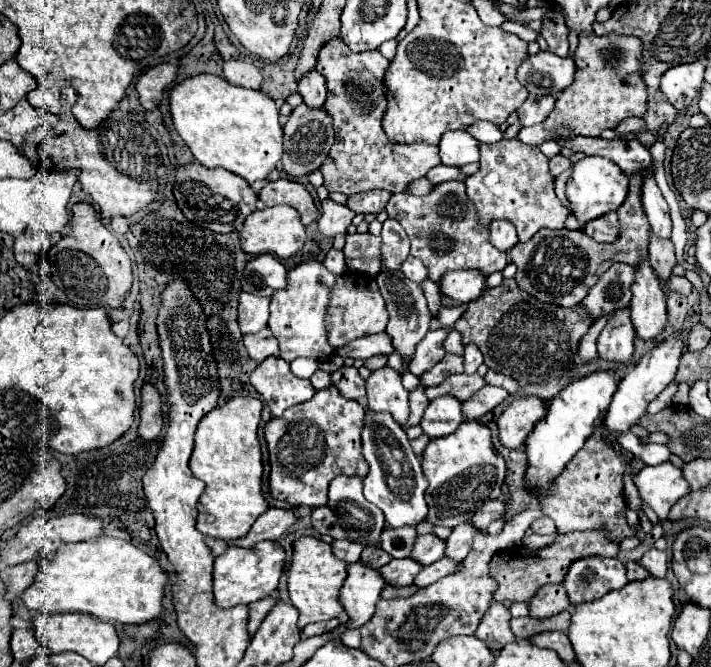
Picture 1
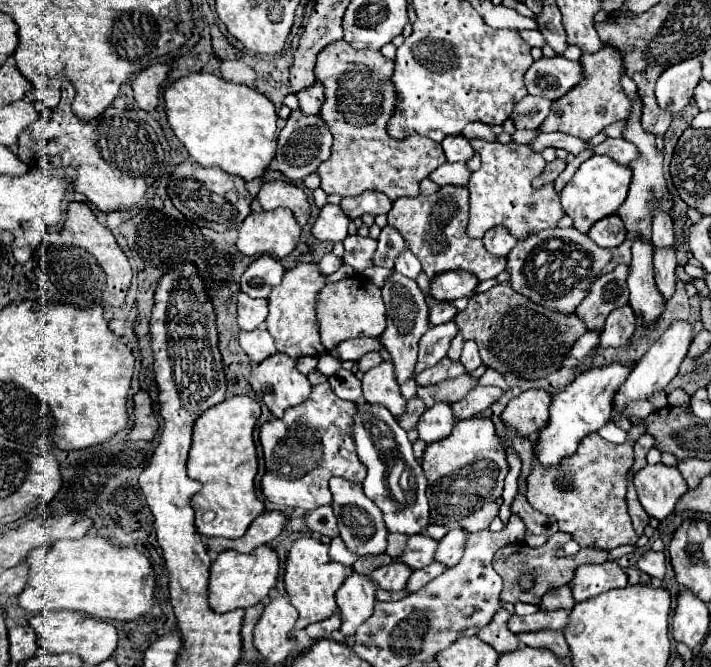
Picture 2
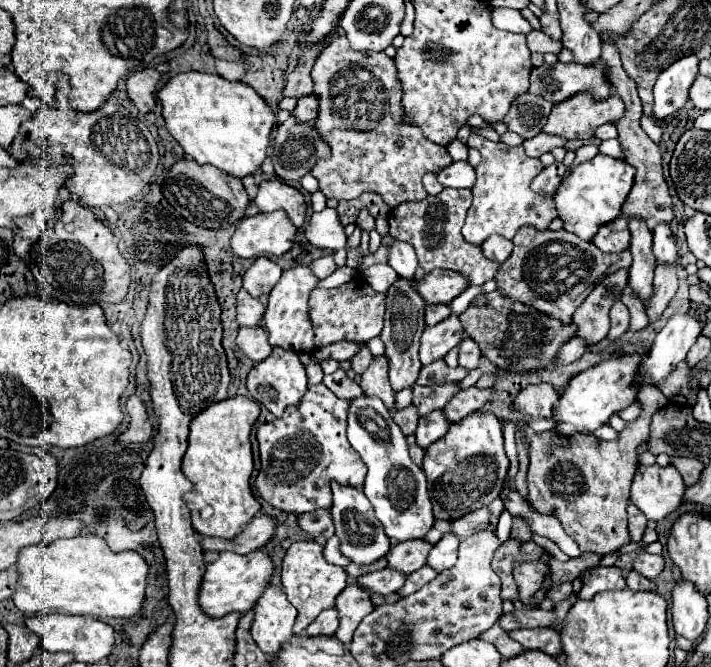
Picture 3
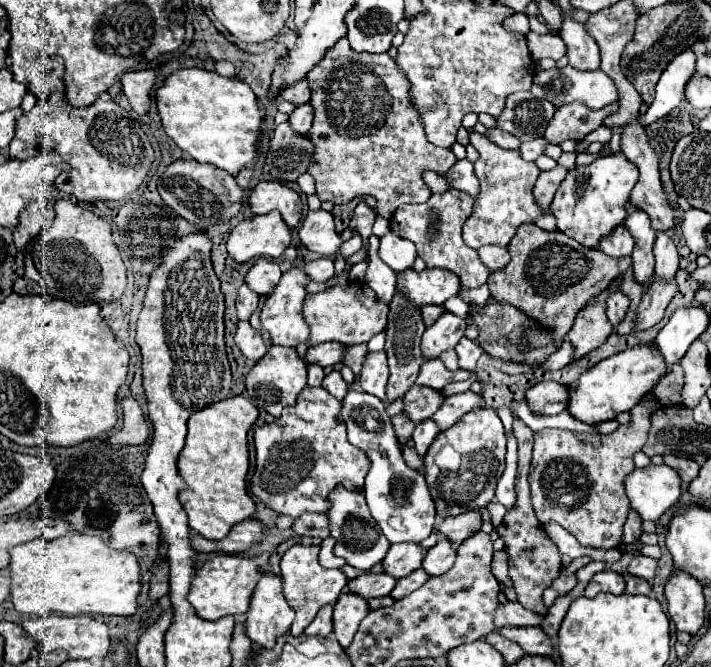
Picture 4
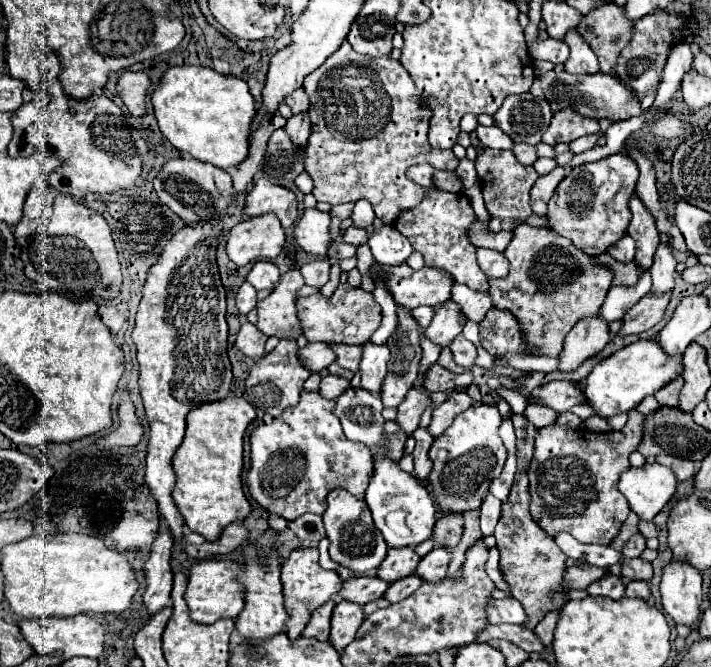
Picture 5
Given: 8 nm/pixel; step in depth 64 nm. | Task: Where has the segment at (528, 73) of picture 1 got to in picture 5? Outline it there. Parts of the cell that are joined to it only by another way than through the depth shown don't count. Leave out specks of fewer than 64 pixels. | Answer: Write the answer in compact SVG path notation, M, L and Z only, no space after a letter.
M550 70L548 74L544 74L540 80L536 80L530 88L530 94L536 98L544 98L548 100L552 112L560 112L566 108L574 108L576 112L580 112L582 116L590 116L592 120L614 120L614 122L622 122L622 120L630 120L632 116L640 116L642 108L640 108L640 98L636 96L636 92L632 92L632 88L628 88L622 80L610 76L610 74L588 74L588 76L574 76L568 72L554 72Z

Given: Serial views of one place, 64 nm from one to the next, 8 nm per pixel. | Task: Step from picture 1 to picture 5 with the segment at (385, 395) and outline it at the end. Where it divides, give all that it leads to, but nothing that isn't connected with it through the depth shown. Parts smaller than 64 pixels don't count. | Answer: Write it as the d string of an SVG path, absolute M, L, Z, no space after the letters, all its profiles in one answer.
M364 344L362 346L362 360L360 360L360 374L362 374L362 388L372 394L378 394L386 376L386 364L390 360L390 350L386 344Z

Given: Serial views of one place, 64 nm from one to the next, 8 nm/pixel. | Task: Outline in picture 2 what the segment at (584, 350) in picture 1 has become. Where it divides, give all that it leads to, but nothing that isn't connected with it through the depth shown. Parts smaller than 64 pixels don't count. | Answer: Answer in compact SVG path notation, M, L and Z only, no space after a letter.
M586 332L586 334L582 334L582 336L572 344L572 348L568 350L568 356L576 358L576 360L582 360L586 354L590 354L590 352L596 348L596 344L598 344L596 332L594 332L594 334L592 334L592 332Z

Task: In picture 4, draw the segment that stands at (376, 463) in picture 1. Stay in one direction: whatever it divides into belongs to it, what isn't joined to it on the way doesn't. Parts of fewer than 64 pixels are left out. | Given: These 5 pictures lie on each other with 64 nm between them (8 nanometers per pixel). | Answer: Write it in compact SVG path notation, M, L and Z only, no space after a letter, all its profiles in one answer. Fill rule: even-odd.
M348 390L348 394L342 400L342 418L346 422L348 430L348 442L356 448L364 450L372 462L370 472L366 476L364 496L368 502L368 508L372 512L372 518L380 526L382 534L388 538L390 544L400 542L422 542L428 538L434 530L436 522L436 508L428 492L428 484L424 476L412 468L406 466L402 460L402 450L398 446L398 438L394 434L394 428L390 424L390 418L386 416L384 404L366 392ZM368 420L374 420L374 428L364 426Z

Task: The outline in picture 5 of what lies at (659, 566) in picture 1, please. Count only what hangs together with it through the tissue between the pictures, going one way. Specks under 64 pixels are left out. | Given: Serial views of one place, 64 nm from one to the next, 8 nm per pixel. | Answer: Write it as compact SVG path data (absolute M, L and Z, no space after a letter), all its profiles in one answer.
M632 558L622 564L622 578L626 580L650 580L652 578L652 564L644 562L642 558Z

